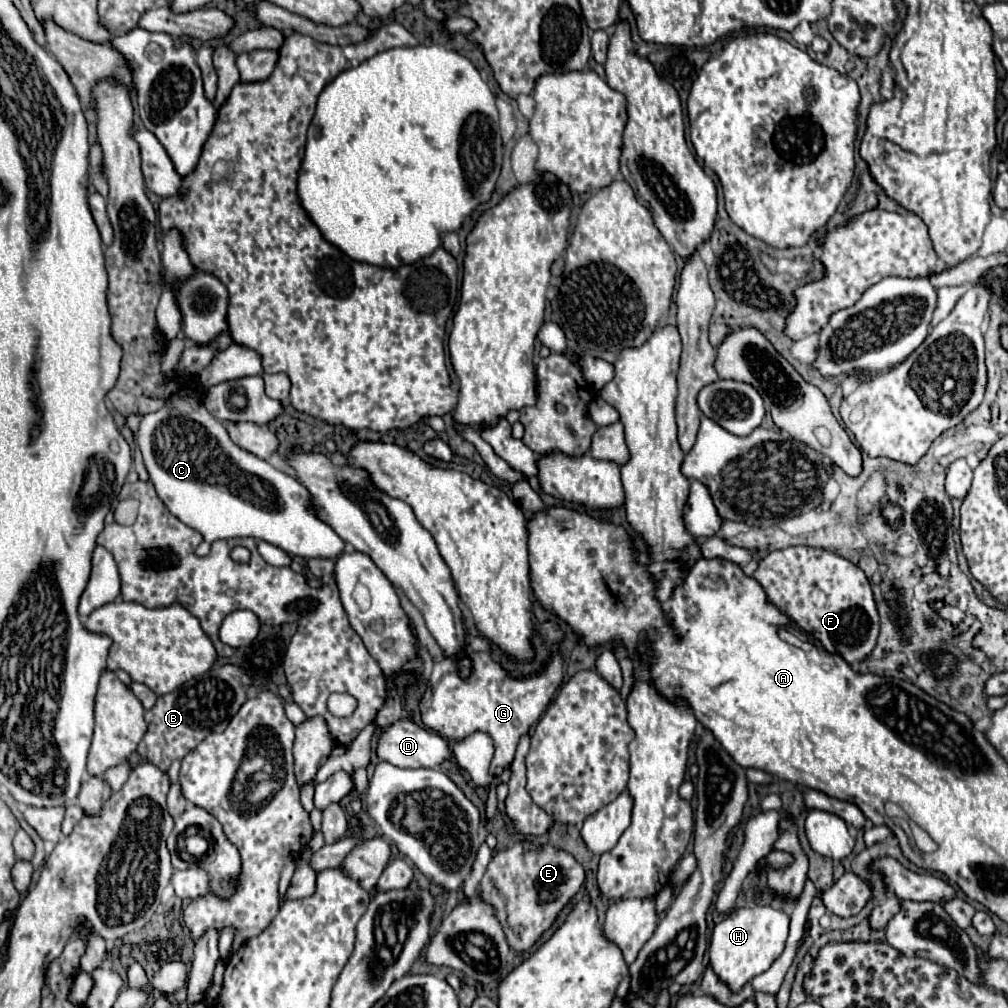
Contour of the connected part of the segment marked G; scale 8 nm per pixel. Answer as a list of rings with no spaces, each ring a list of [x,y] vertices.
[[[467,633],[467,655],[473,659],[473,673],[469,679],[461,679],[457,675],[457,667],[453,659],[443,659],[433,665],[433,681],[429,683],[423,699],[421,699],[421,717],[423,723],[443,735],[445,739],[465,739],[475,731],[483,731],[493,739],[495,755],[489,767],[489,775],[495,777],[503,769],[507,769],[515,757],[517,743],[521,735],[529,733],[531,725],[539,721],[541,713],[547,709],[555,691],[563,679],[563,657],[555,653],[547,663],[541,675],[529,679],[513,679],[509,673],[491,659],[489,641],[485,637],[471,637]]]

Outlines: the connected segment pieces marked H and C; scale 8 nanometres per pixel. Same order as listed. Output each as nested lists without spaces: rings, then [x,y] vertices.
[[[755,905],[737,909],[733,915],[727,915],[721,923],[715,925],[713,937],[709,943],[709,965],[715,975],[737,993],[753,977],[761,975],[771,967],[771,963],[781,957],[789,933],[789,915],[783,909],[771,905]]]
[[[173,397],[163,409],[145,415],[137,431],[137,443],[157,495],[177,519],[199,531],[207,543],[229,537],[255,537],[287,551],[291,557],[305,559],[337,559],[345,551],[345,541],[317,517],[309,491],[297,479],[237,447],[223,423],[209,415],[199,399]]]

